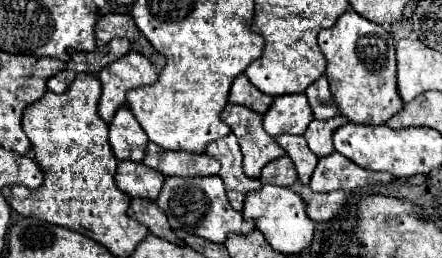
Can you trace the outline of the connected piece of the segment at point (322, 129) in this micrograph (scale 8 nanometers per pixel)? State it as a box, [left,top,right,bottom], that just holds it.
[305,116,347,158]

